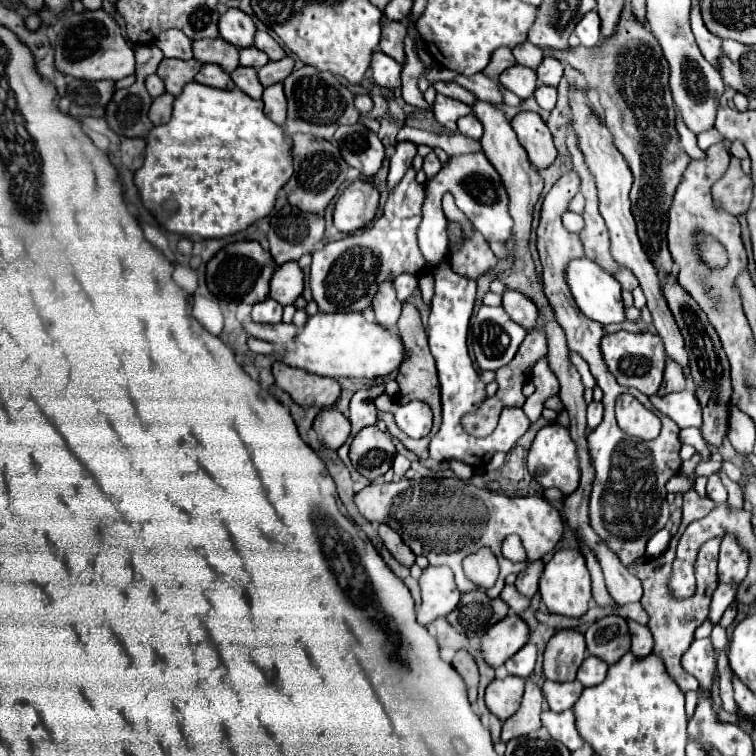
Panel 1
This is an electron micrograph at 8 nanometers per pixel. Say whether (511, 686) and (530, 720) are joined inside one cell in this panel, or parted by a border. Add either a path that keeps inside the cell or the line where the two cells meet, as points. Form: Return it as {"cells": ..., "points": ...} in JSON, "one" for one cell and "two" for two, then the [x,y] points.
{"cells":"two","points":[[501,723],[512,717],[520,708],[525,691],[525,680]]}

